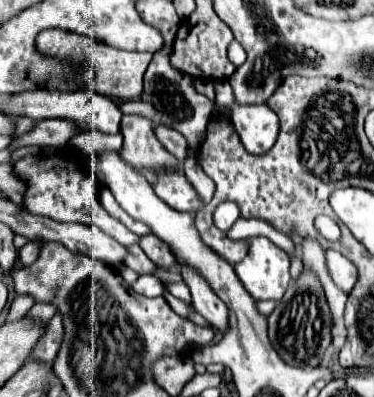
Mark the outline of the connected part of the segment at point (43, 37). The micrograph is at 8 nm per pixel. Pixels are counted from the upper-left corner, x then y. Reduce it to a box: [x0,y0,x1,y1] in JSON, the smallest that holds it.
[37,29,151,101]

